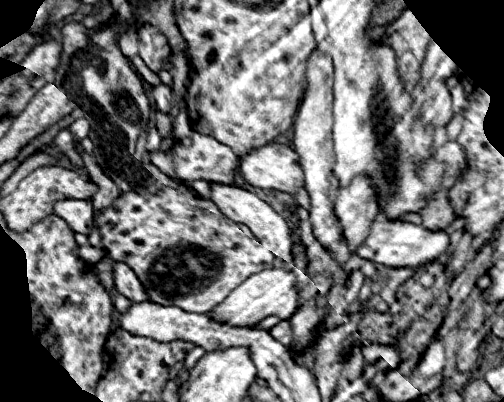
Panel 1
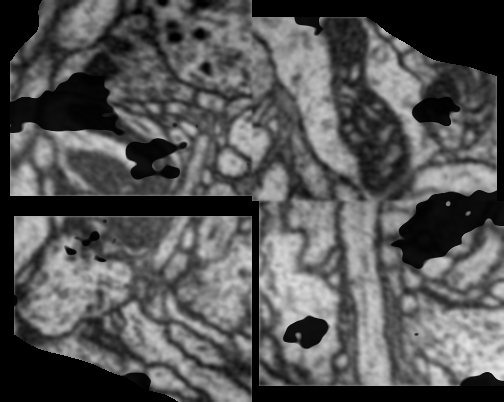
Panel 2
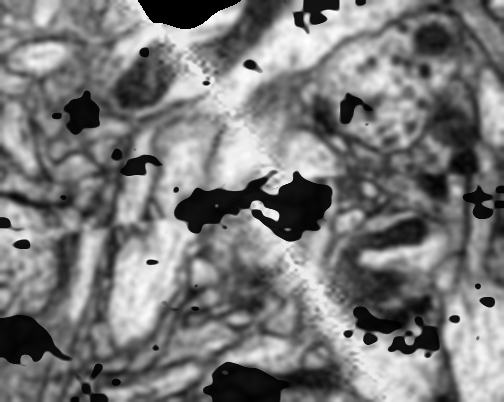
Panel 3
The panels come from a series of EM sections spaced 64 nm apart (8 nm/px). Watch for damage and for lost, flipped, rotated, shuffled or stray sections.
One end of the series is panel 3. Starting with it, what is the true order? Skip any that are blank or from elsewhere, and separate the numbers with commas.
3, 2, 1

